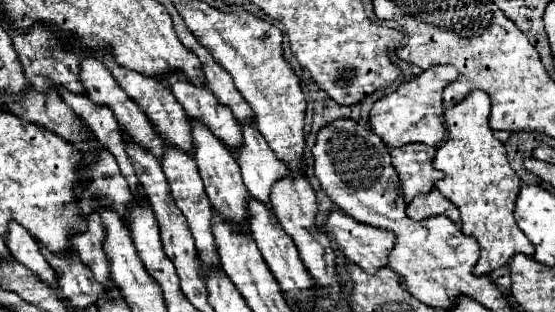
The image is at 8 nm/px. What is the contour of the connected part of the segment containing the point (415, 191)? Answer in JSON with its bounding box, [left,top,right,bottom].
[392,143,444,203]

